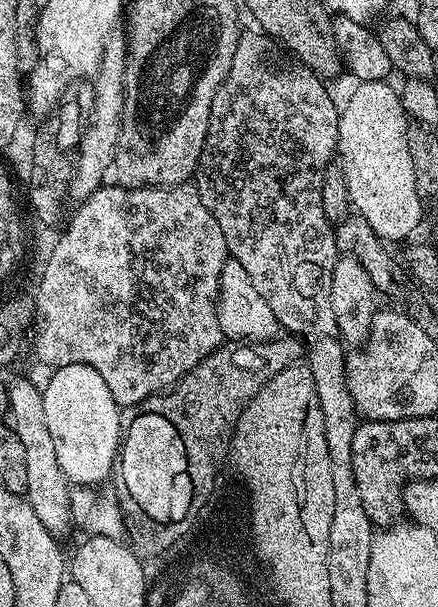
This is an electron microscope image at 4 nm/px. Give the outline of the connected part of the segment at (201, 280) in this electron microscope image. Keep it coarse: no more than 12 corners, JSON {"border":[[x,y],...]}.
{"border":[[191,183],[79,201],[30,344],[114,402],[221,346]]}

